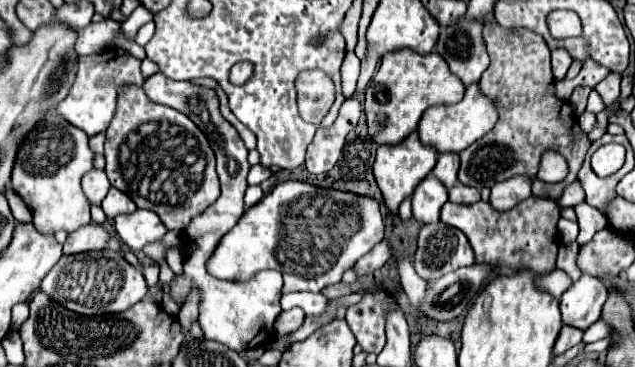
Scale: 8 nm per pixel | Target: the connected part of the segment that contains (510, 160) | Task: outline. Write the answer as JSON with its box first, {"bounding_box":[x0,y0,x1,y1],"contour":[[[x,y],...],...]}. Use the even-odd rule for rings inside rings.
{"bounding_box":[458,23,590,199],"contour":[[[486,23],[484,25],[484,41],[486,41],[486,49],[490,55],[490,67],[482,73],[480,79],[480,87],[482,91],[496,99],[498,105],[498,113],[500,119],[496,123],[496,127],[484,135],[484,139],[478,139],[476,143],[472,143],[472,147],[466,147],[460,153],[460,171],[458,171],[458,181],[468,185],[468,187],[492,187],[496,181],[500,179],[508,179],[512,175],[530,175],[534,179],[534,195],[536,197],[550,197],[550,199],[558,199],[562,189],[566,185],[570,185],[572,181],[576,181],[576,175],[584,163],[584,155],[590,147],[590,139],[580,131],[578,119],[572,115],[572,107],[568,105],[568,101],[562,101],[554,95],[554,77],[550,71],[550,49],[544,43],[544,39],[540,39],[540,35],[532,33],[532,31],[524,31],[524,29],[516,29],[514,33],[510,29],[500,27],[498,23]],[[546,149],[556,149],[570,167],[570,173],[564,181],[560,183],[544,183],[536,177],[538,167],[540,167],[540,157]]]}

